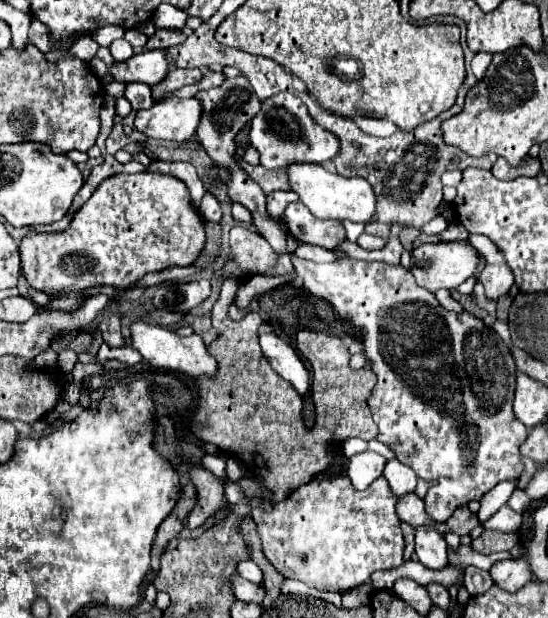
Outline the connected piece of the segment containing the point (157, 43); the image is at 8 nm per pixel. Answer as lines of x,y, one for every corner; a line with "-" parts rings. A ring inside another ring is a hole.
159,29
155,31
153,37
149,37
147,41
147,49
169,49
173,45
179,45
187,39
187,35
183,35
177,29

